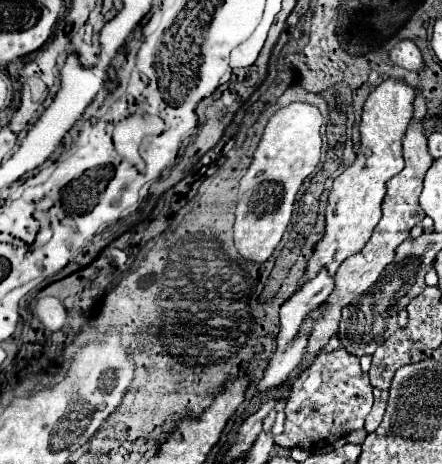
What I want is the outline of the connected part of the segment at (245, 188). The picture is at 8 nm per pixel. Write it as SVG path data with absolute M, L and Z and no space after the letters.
M290 103L270 117L258 149L254 151L252 165L240 181L234 245L244 259L264 263L280 243L292 217L296 193L302 181L316 169L320 161L320 127L322 115L318 107L308 103Z

